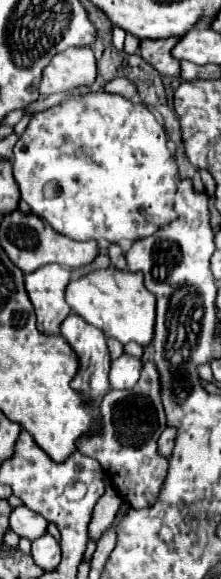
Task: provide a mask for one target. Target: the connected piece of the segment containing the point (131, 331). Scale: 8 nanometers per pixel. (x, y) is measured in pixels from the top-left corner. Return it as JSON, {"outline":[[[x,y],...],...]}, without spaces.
{"outline":[[[116,267],[96,269],[80,279],[68,283],[66,303],[74,313],[84,317],[90,325],[104,331],[106,337],[114,337],[120,343],[136,341],[140,345],[150,345],[154,333],[154,315],[156,315],[156,295],[146,289],[140,273],[120,271]]]}

